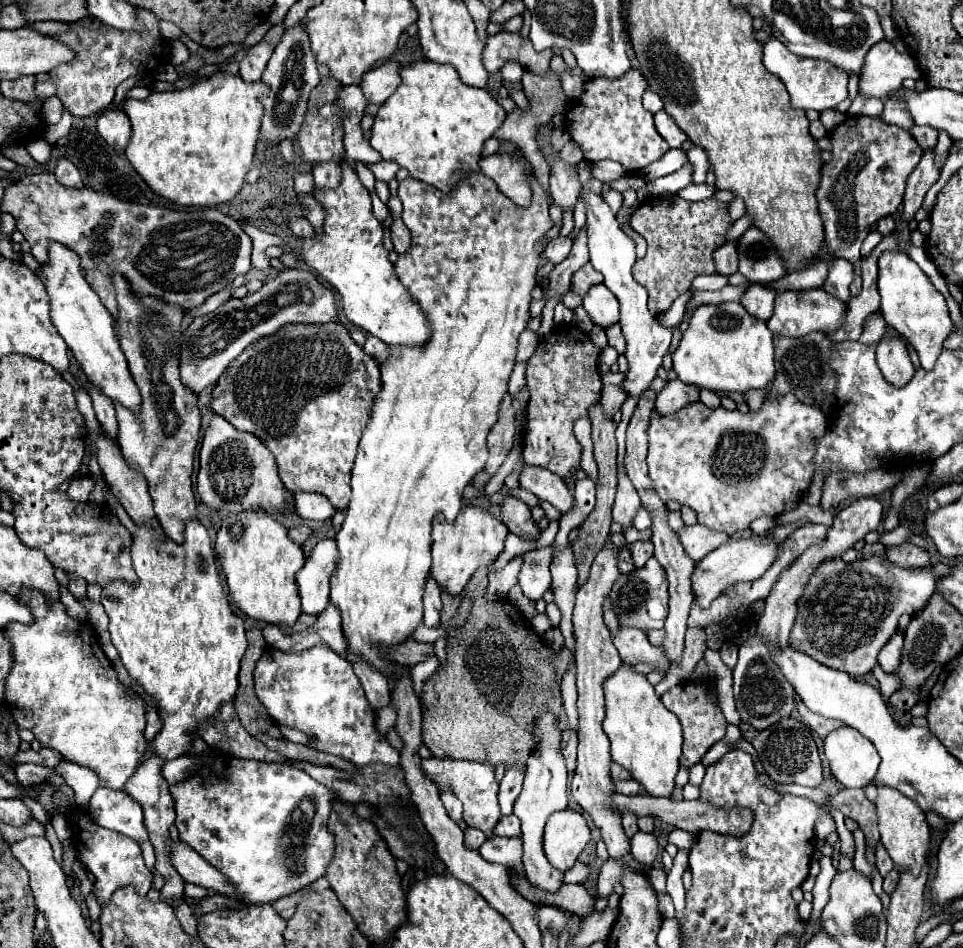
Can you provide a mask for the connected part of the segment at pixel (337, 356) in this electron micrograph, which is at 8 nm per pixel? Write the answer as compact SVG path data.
M287 324L277 334L255 340L227 366L211 392L209 408L237 430L257 436L271 450L279 464L279 476L291 494L317 492L329 498L333 508L345 510L357 444L371 418L371 406L379 390L377 360L353 342L343 324Z

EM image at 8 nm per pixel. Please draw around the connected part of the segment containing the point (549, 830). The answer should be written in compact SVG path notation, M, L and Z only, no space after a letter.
M561 810L549 816L545 828L545 856L547 860L567 872L589 842L591 830L581 812Z

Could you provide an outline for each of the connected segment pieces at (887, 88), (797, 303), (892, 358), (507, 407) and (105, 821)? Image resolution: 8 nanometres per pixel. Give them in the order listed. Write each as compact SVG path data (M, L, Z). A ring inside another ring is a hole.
M883 40L867 52L867 60L863 66L863 80L859 82L859 92L863 96L889 98L895 88L901 88L903 80L921 76L919 64L913 56L897 52L893 42Z
M815 288L815 290L785 290L777 294L775 300L775 312L773 316L767 320L767 326L773 334L779 336L805 336L811 332L835 332L837 328L841 328L845 324L845 310L847 304L843 300L837 300L835 296L827 294L823 288Z
M899 336L883 338L877 344L877 364L885 380L897 388L905 386L907 380L911 380L911 376L915 374L915 368L907 352L907 344Z
M505 394L501 408L499 408L499 418L491 426L491 432L487 436L487 448L489 448L489 460L485 464L485 470L489 474L495 474L497 468L503 464L505 456L513 448L513 436L515 436L515 410L511 404L513 396Z
M97 788L89 800L87 814L91 814L91 820L101 828L125 834L135 842L149 840L147 828L143 824L141 804L137 804L125 792Z

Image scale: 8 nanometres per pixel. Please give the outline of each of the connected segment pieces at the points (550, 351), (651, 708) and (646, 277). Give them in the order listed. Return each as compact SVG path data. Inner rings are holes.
M569 324L555 328L551 336L542 339L535 354L527 360L525 380L529 402L523 434L523 460L527 466L547 468L559 478L567 478L579 468L581 444L573 436L573 424L577 418L587 416L591 404L601 396L603 384L597 370L599 354L601 350L591 344L589 336Z
M621 664L615 674L603 682L605 690L605 720L603 732L611 742L611 758L633 772L647 794L671 796L675 788L675 774L679 770L679 756L683 744L683 730L679 718L671 714L645 674L637 674L631 664Z
M679 196L649 198L631 216L631 228L647 240L647 254L633 264L633 278L647 288L649 312L659 316L669 310L673 300L681 296L691 280L699 274L713 274L713 252L725 244L725 232L731 226L727 204L713 198L687 202Z

